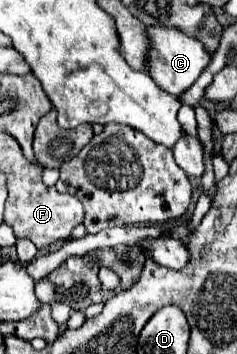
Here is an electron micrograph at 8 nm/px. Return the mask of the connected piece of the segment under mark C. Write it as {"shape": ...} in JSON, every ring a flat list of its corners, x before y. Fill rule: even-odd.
{"shape":[[151,26,149,28,149,38,155,44,153,46,155,50,151,52,149,76,157,82,157,86,161,86,163,90,167,90,173,96,179,96,181,92,191,88,191,84,205,72,205,68,211,62,211,52,205,50,205,46,197,38,191,38,191,36,181,34,177,30]]}

